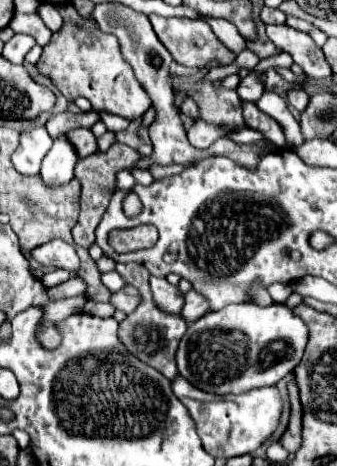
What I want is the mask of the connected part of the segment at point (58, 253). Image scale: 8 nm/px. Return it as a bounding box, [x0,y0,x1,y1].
[31,239,79,275]

